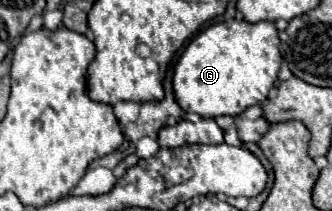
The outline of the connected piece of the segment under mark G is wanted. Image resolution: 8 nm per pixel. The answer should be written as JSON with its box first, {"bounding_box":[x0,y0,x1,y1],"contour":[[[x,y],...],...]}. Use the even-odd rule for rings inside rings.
{"bounding_box":[174,20,282,118],"contour":[[[226,20],[208,26],[202,30],[184,50],[180,60],[174,66],[174,94],[184,112],[196,112],[204,118],[216,118],[222,114],[238,116],[248,106],[264,104],[268,100],[270,90],[276,86],[278,70],[282,64],[280,54],[280,38],[274,22],[262,20],[256,24],[250,24],[246,20]]]}

